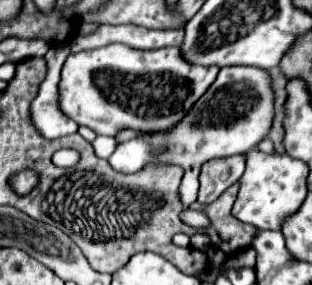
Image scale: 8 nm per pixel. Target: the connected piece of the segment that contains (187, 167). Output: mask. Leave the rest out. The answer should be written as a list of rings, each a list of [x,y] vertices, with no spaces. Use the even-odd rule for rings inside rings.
[[[223,67],[213,85],[191,107],[191,111],[171,129],[157,133],[137,133],[135,139],[117,143],[109,165],[119,173],[135,173],[147,163],[167,163],[183,167],[183,205],[191,205],[199,191],[199,169],[205,161],[251,151],[267,137],[273,119],[273,91],[269,75],[257,67]],[[153,151],[159,151],[153,155]]]

